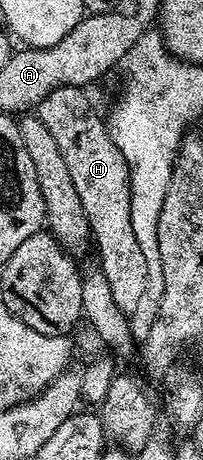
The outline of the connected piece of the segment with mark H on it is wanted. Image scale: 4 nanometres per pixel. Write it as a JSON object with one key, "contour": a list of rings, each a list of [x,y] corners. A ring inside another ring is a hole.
{"contour":[[[60,87],[40,100],[37,104],[39,120],[53,134],[57,147],[61,149],[61,158],[65,158],[65,166],[69,169],[69,178],[73,178],[73,187],[77,189],[77,198],[81,198],[81,206],[85,210],[93,242],[97,244],[101,262],[99,268],[104,272],[115,304],[127,316],[138,308],[143,298],[149,278],[149,259],[146,249],[143,249],[133,231],[131,218],[131,171],[127,159],[115,144],[115,137],[109,131],[108,125],[99,121],[97,113],[91,109],[91,104],[82,96],[78,87]]]}

